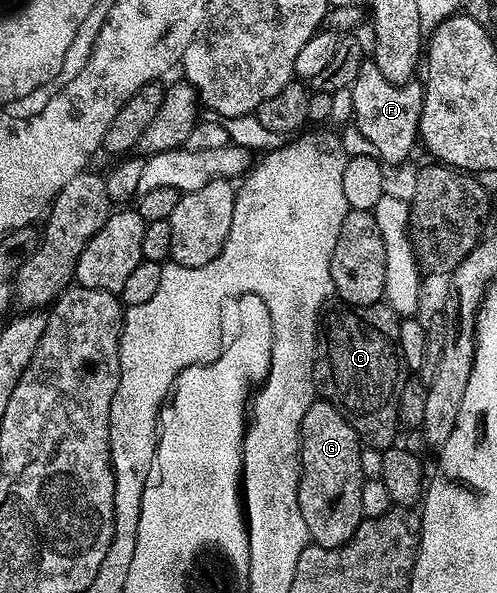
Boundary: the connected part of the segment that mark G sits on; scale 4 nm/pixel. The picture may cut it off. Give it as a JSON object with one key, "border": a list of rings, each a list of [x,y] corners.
{"border":[[[313,399],[306,410],[300,427],[300,481],[298,482],[298,506],[302,510],[302,522],[306,522],[311,543],[323,548],[341,548],[358,530],[364,512],[364,464],[360,461],[362,441],[350,426],[340,409],[329,400]]]}

